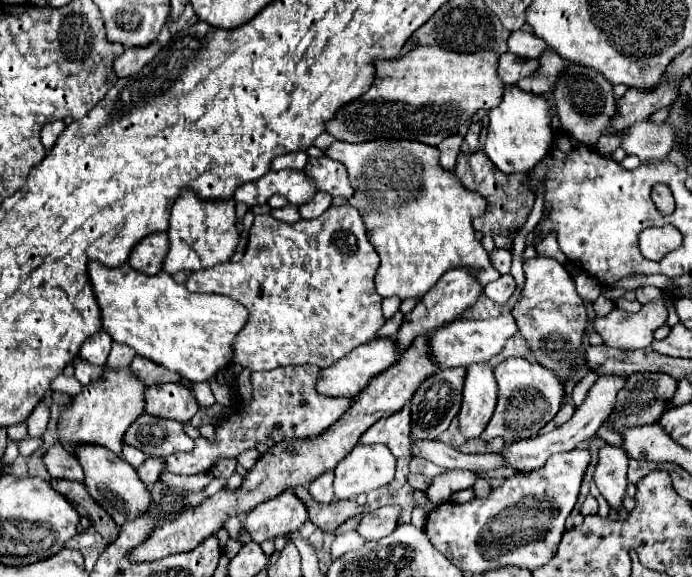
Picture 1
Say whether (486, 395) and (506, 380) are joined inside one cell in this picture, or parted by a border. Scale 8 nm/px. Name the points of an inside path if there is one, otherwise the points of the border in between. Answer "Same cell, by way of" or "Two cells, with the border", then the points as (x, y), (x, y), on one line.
Two cells, with the border (481, 438), (482, 433), (486, 430), (494, 414), (497, 403), (497, 385), (493, 369)

